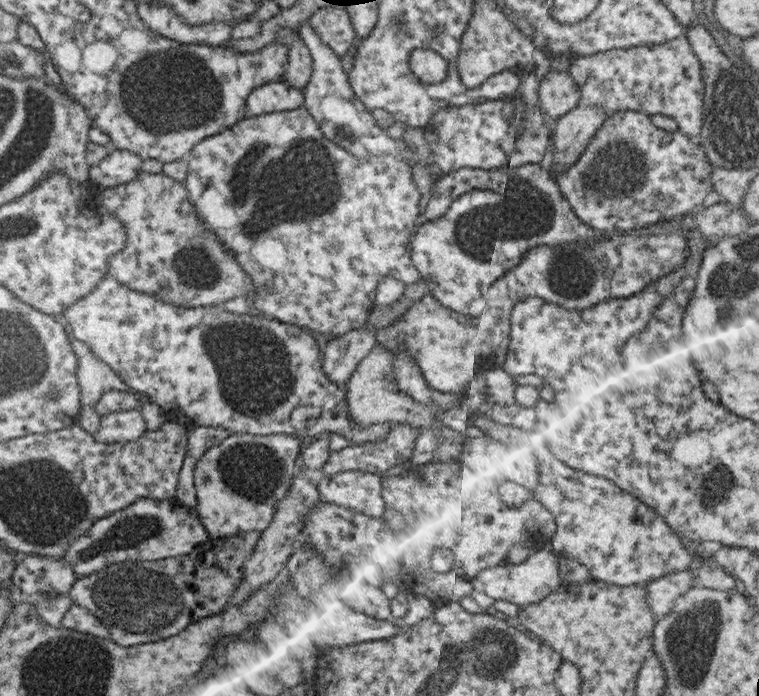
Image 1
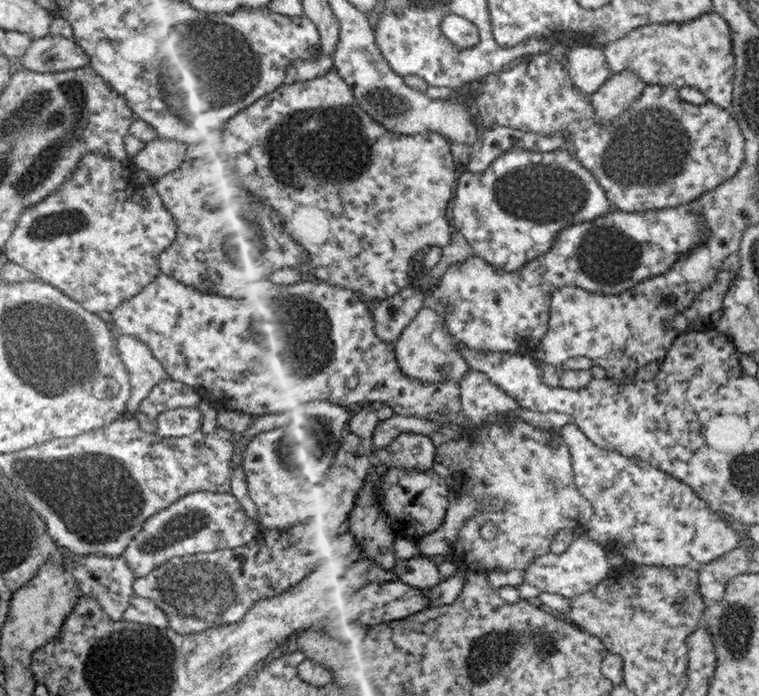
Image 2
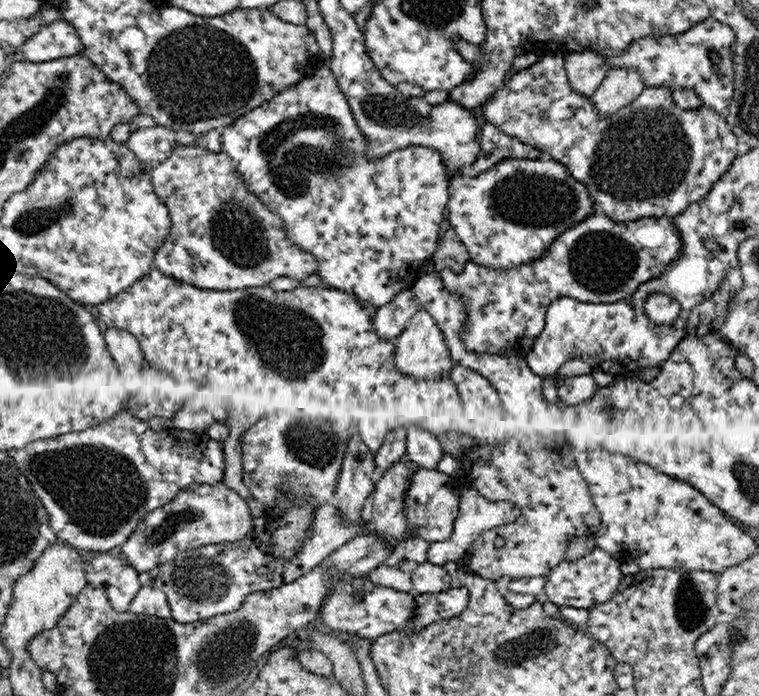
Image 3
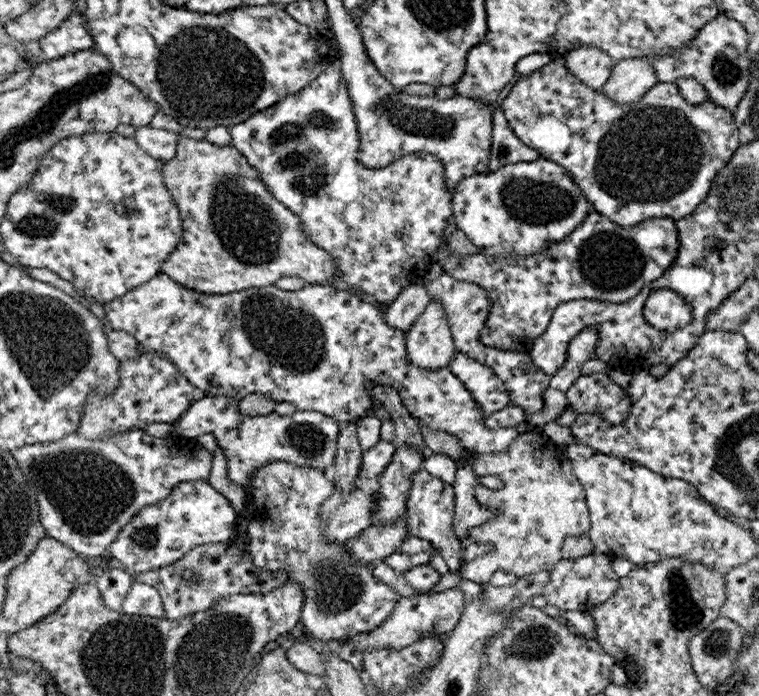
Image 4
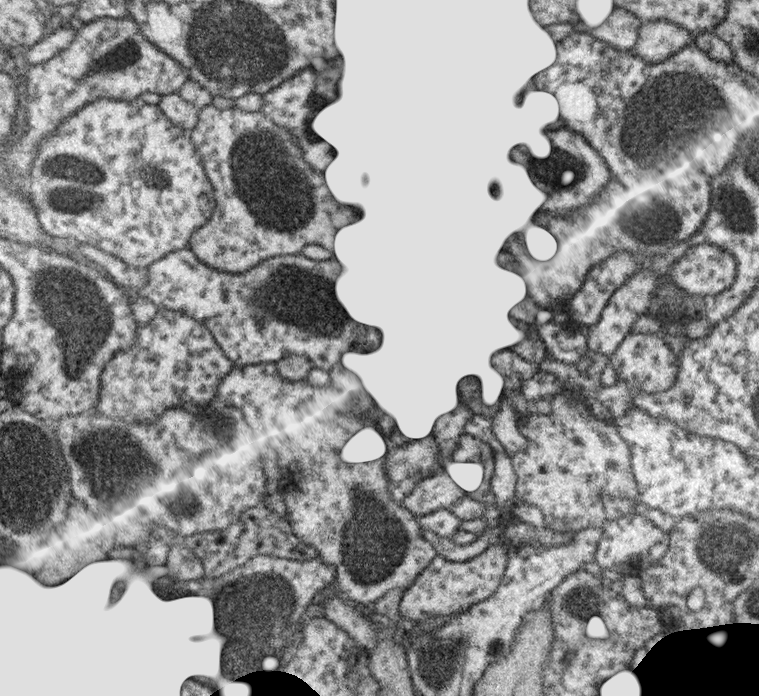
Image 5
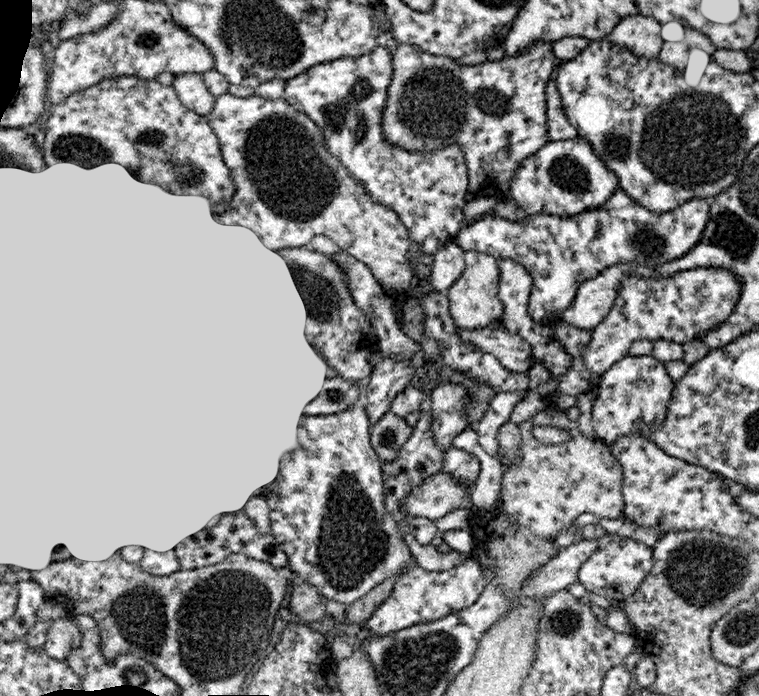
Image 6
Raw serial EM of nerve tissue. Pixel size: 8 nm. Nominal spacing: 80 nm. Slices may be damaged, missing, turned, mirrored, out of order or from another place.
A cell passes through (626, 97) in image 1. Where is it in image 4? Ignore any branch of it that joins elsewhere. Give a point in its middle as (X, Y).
(719, 59)

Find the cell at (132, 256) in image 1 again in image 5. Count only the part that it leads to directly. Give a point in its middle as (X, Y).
(271, 204)

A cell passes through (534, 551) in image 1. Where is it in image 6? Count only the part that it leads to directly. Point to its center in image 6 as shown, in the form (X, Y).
(616, 570)

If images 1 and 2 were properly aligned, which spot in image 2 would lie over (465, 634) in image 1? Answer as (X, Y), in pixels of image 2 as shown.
(510, 626)

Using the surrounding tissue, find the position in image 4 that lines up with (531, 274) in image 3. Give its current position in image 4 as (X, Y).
(538, 274)

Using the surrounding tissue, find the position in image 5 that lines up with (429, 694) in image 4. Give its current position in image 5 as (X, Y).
(472, 655)

